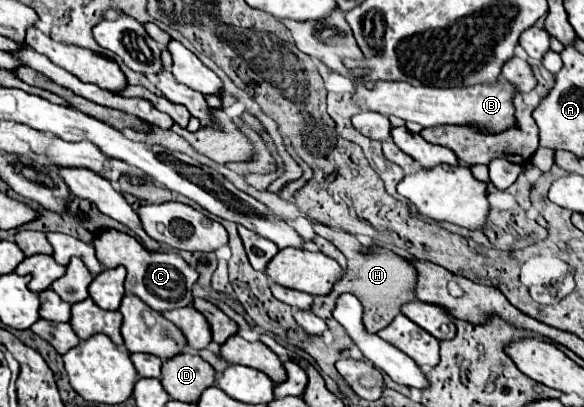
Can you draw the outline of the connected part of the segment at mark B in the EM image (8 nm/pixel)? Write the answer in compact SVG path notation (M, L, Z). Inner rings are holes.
M358 79L354 83L352 101L356 105L364 105L368 111L374 111L386 117L396 115L404 121L420 123L422 127L472 123L472 125L478 125L482 131L504 131L506 127L514 123L512 93L514 93L514 87L504 81L492 83L492 85L472 85L472 87L452 87L452 89L414 87L402 81L374 81L372 89L368 89L366 83Z

